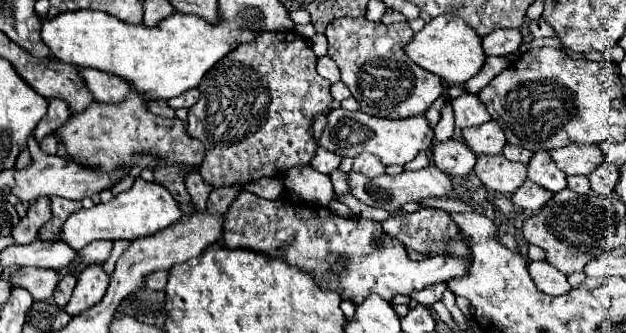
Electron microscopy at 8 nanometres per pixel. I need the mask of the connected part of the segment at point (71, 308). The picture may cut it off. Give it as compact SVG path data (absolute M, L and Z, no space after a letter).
M90 265L86 267L80 277L78 277L78 283L74 287L74 293L72 293L72 299L68 301L68 305L64 307L64 311L72 317L80 315L82 311L94 307L96 303L102 301L102 297L106 295L106 289L108 289L108 283L110 283L110 277L102 271L100 265Z

